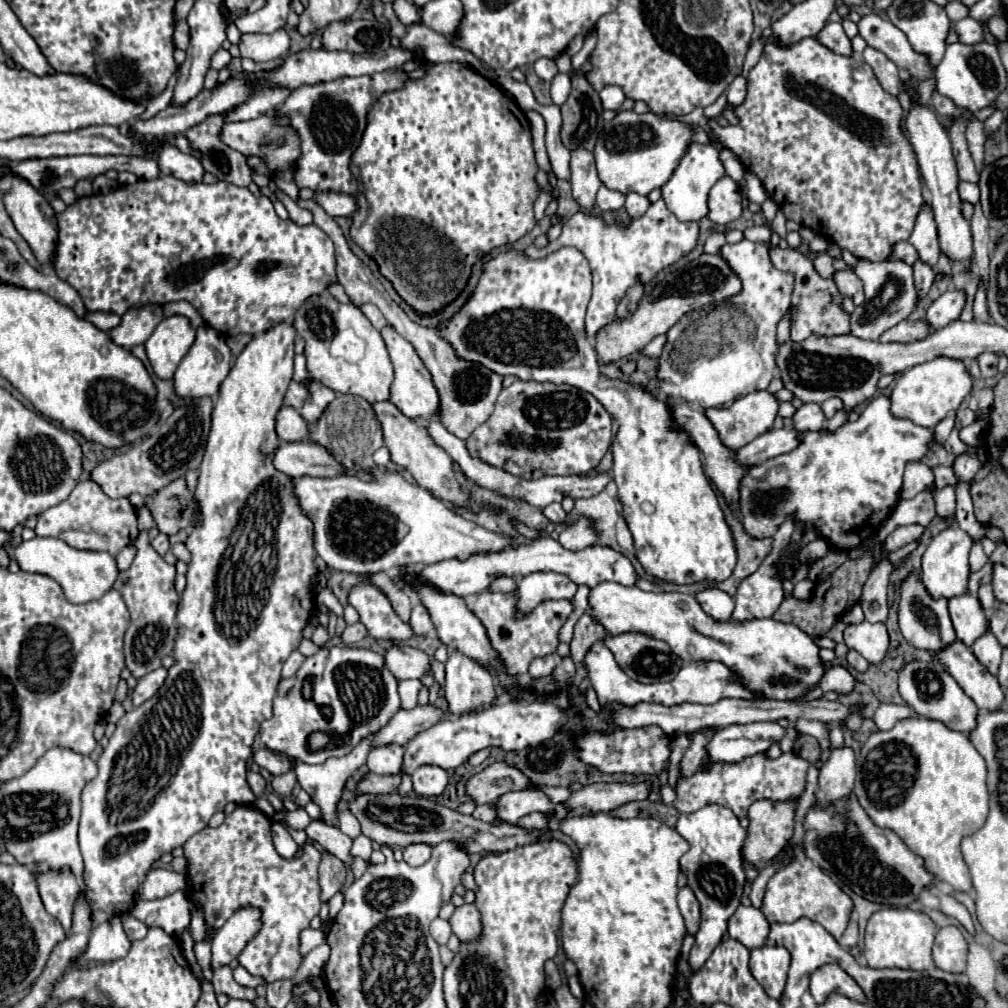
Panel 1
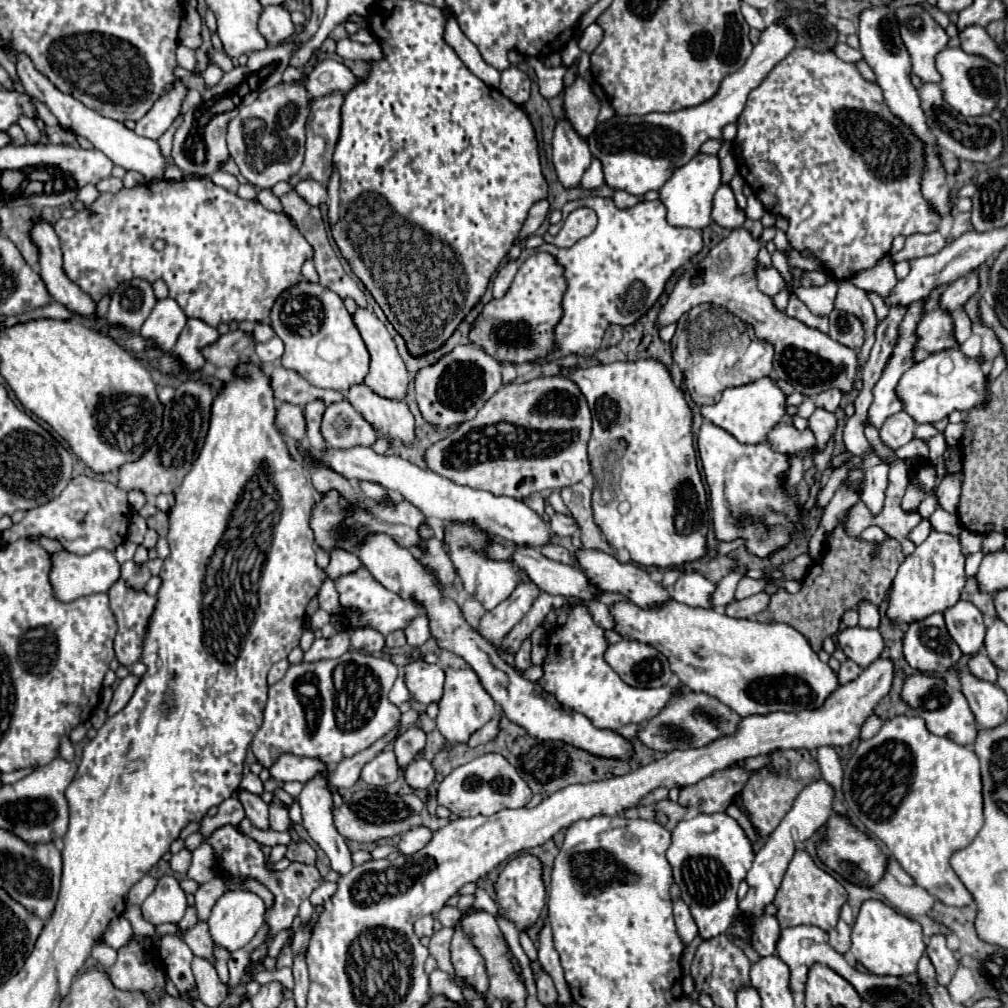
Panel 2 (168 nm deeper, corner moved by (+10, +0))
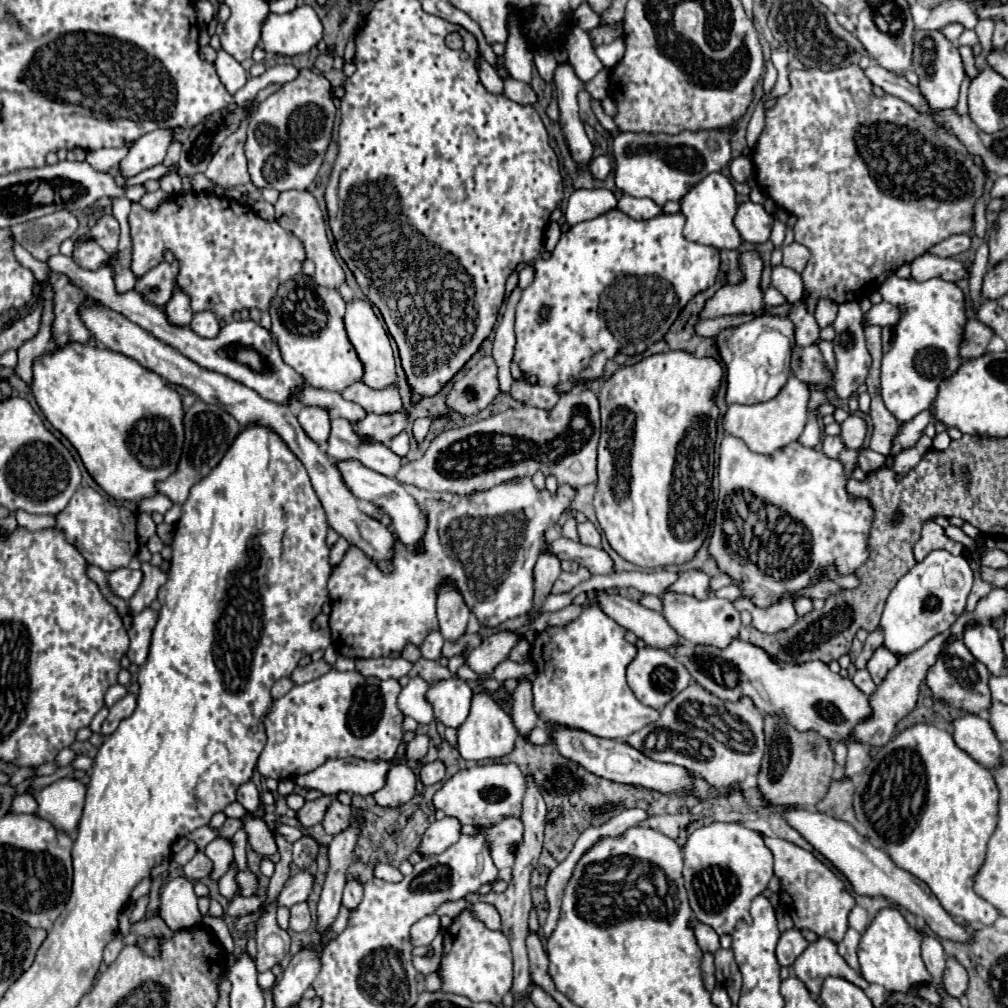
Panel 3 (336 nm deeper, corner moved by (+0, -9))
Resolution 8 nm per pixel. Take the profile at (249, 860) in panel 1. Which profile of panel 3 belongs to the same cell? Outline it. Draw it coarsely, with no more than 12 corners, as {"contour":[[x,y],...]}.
{"contour":[[306,904],[290,908],[290,928],[304,932],[310,926]]}

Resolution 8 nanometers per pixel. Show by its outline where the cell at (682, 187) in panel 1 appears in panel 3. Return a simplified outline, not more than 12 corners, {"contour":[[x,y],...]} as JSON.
{"contour":[[722,172],[680,202],[684,236],[738,250],[736,192]]}

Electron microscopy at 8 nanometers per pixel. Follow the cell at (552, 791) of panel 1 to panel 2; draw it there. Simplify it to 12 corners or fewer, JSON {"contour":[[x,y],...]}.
{"contour":[[498,753],[460,765],[438,805],[458,817],[524,807],[532,791]]}

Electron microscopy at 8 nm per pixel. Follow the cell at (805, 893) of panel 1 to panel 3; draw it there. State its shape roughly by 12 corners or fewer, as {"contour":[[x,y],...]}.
{"contour":[[764,836],[794,928],[838,944],[856,904],[812,852]]}

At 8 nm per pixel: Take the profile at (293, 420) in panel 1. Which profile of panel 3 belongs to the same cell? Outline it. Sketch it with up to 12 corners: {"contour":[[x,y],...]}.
{"contour":[[306,406],[298,414],[304,432],[322,444],[330,436],[324,408]]}

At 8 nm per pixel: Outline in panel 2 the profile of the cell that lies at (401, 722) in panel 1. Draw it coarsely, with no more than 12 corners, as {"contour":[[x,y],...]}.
{"contour":[[400,725],[328,773],[332,789],[352,787],[360,771],[398,737]]}

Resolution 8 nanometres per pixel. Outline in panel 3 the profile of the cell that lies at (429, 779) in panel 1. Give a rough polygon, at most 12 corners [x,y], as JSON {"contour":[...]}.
{"contour":[[428,762],[420,768],[424,786],[444,780],[444,764]]}

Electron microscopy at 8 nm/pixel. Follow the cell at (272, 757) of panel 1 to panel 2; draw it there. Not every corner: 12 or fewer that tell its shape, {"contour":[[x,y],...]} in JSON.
{"contour":[[280,755],[270,767],[276,781],[310,781],[324,763]]}

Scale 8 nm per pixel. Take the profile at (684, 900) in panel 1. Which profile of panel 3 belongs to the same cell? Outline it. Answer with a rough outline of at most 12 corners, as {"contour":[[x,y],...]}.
{"contour":[[696,924],[702,952],[714,954],[720,936],[708,924]]}

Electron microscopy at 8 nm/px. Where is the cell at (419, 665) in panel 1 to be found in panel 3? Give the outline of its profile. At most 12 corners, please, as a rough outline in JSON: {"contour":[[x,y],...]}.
{"contour":[[458,678],[430,686],[436,720],[454,730],[470,712],[472,688]]}

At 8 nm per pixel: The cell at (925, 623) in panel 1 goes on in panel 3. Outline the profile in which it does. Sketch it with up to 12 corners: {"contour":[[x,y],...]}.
{"contour":[[952,638],[926,684],[946,706],[992,704],[988,668]]}

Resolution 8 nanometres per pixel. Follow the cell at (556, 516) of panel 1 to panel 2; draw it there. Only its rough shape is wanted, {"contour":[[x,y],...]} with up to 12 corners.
{"contour":[[554,513],[550,529],[556,535],[576,533],[576,521],[562,513]]}

